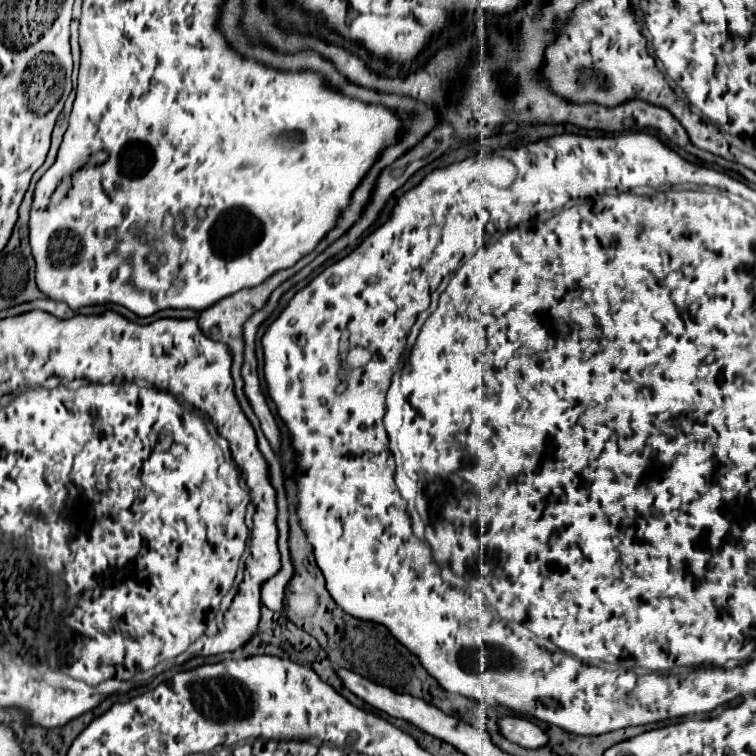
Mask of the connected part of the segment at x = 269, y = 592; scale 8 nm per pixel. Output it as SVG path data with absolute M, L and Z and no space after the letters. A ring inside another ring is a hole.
M277 514L277 528L279 528L277 544L281 552L281 572L277 572L277 576L271 576L269 580L265 580L265 584L261 584L261 602L273 612L283 610L283 590L293 576L293 566L289 560L289 548L287 548L287 530L289 530L287 516Z

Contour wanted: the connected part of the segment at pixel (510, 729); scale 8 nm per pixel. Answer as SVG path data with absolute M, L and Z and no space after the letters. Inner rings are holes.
M503 716L497 720L497 726L507 740L525 748L539 748L547 742L545 732L537 724L519 716Z

